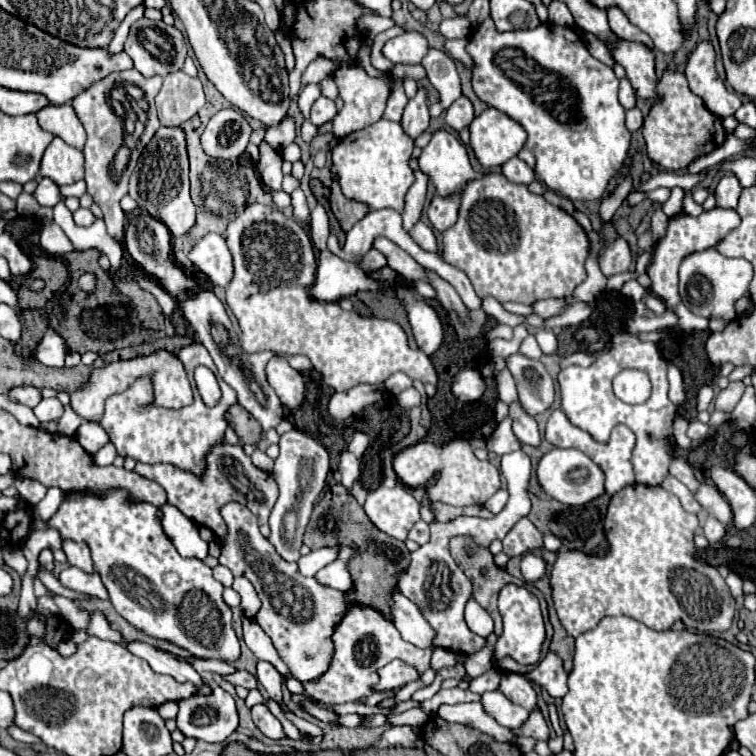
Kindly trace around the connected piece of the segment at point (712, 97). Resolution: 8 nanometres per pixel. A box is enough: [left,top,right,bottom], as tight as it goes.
[685,41,741,117]

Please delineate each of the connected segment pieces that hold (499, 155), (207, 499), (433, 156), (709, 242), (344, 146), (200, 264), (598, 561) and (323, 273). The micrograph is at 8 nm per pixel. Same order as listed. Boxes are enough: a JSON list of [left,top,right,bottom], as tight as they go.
[[469,107,527,167],[135,443,277,541],[419,129,475,195],[647,209,739,307],[331,121,415,213],[189,233,233,287],[551,485,735,637],[311,251,377,301]]

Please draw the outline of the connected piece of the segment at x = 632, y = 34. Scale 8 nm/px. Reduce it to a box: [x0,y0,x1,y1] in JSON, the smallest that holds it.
[607,7,653,49]

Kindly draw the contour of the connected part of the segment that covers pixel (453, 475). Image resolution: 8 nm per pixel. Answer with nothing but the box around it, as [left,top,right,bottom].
[393,441,501,507]

